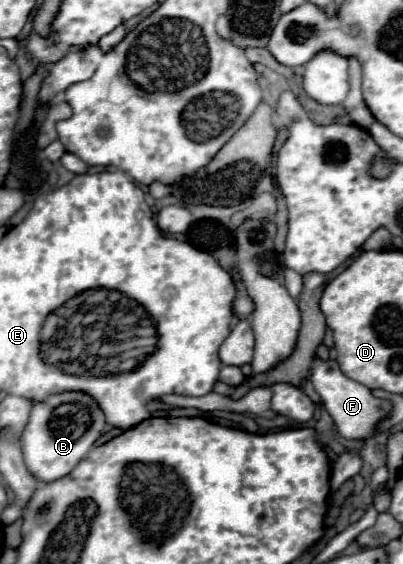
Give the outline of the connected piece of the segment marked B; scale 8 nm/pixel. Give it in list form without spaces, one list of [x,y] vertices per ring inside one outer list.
[[[63,391],[35,403],[29,423],[25,425],[21,435],[23,457],[29,473],[39,481],[55,481],[65,477],[89,453],[93,443],[101,437],[103,427],[103,411],[87,393]]]

